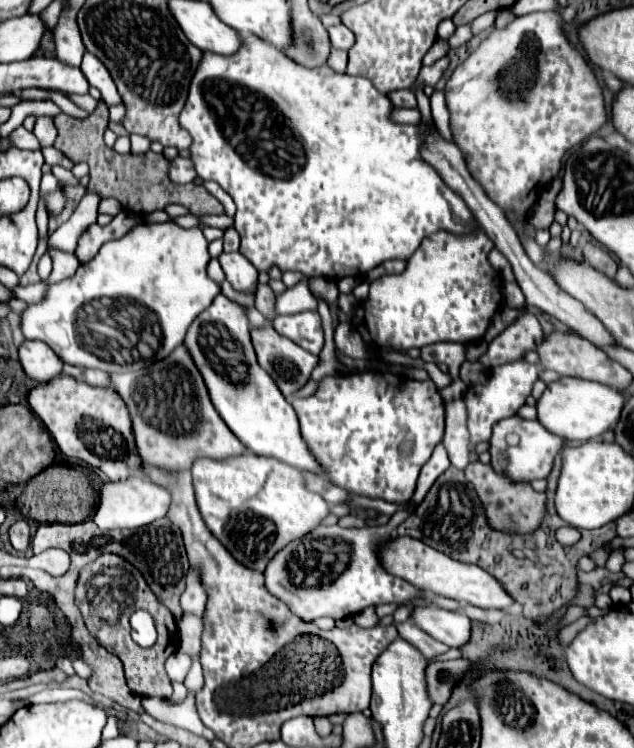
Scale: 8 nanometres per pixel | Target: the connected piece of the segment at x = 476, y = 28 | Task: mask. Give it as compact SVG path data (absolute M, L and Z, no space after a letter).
M491 11L476 18L471 23L473 35L476 35L482 32L483 29L487 29L489 27L494 26L496 14L497 14L497 11Z

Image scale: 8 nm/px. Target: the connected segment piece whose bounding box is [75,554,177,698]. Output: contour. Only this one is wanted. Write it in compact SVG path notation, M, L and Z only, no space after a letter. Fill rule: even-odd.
M101 554L95 562L87 564L77 578L77 590L75 590L75 602L83 614L83 620L87 624L87 630L91 636L105 646L109 652L117 652L119 660L125 666L125 678L127 686L139 694L139 696L159 696L159 698L169 698L171 696L171 682L167 678L167 672L163 668L165 660L177 650L177 648L167 648L177 634L175 622L171 624L171 612L159 602L159 598L153 594L149 584L145 582L143 574L129 564L125 558L117 554ZM133 610L147 610L157 628L157 642L151 648L139 648L133 638L131 638L131 628L129 628L129 616Z

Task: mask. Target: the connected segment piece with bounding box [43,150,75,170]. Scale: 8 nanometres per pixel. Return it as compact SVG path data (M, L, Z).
M45 150L43 152L43 156L45 156L45 162L47 164L57 164L57 166L63 166L63 168L67 168L67 170L71 170L75 164L63 154L63 152L59 152L59 150Z

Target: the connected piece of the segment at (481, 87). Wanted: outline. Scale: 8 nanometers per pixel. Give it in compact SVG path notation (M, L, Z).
M533 12L533 14L525 14L525 16L517 16L513 18L503 30L493 30L479 46L477 50L473 50L469 54L469 58L465 62L461 62L451 78L447 80L445 86L445 102L447 102L447 110L451 114L451 134L453 134L453 142L461 148L463 158L467 162L467 168L471 172L471 176L483 186L485 194L497 204L501 206L503 212L513 212L517 218L525 218L531 210L531 206L537 202L539 192L559 174L561 168L561 158L563 154L585 142L595 130L599 130L605 122L605 106L603 106L603 94L599 88L599 82L595 78L595 74L591 72L589 64L583 60L583 56L567 42L563 30L561 30L561 16L557 12Z

